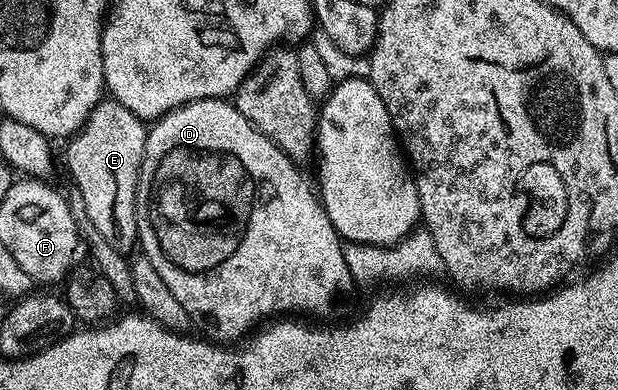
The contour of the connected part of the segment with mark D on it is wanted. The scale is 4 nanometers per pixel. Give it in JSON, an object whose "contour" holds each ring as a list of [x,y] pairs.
{"contour":[[[227,98],[199,99],[193,103],[185,103],[182,107],[175,107],[169,115],[163,115],[148,127],[148,140],[136,190],[138,247],[142,254],[148,258],[150,265],[154,265],[154,269],[158,269],[162,281],[166,281],[170,293],[174,293],[174,298],[182,304],[182,309],[186,309],[193,324],[197,328],[200,326],[205,331],[201,332],[209,340],[221,345],[235,344],[237,341],[243,340],[257,325],[263,324],[273,317],[288,317],[293,313],[300,317],[332,315],[343,305],[344,295],[348,295],[354,290],[352,274],[350,269],[346,269],[344,243],[334,229],[330,217],[326,217],[324,207],[319,201],[313,184],[311,187],[304,180],[304,175],[300,171],[303,170],[291,159],[288,159],[286,153],[282,153],[282,149],[278,149],[265,135],[258,133],[258,129],[254,125],[250,125],[250,121],[246,121],[246,117],[242,117],[242,113],[238,113],[235,102],[229,101]]]}

